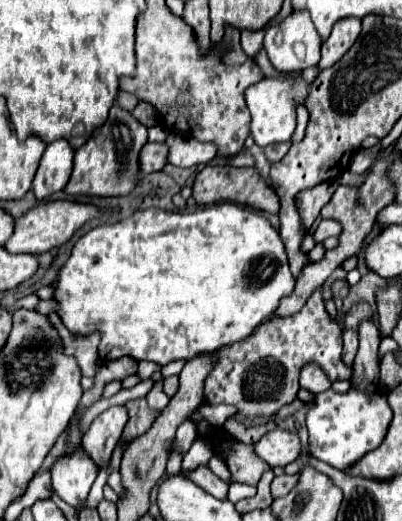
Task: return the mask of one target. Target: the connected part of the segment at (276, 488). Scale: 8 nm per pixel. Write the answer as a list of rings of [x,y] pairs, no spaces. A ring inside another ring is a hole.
[[[283,474],[283,476],[277,476],[275,480],[273,480],[273,484],[271,484],[271,496],[273,498],[281,498],[281,496],[285,496],[295,484],[297,484],[297,480],[299,480],[299,474]]]

